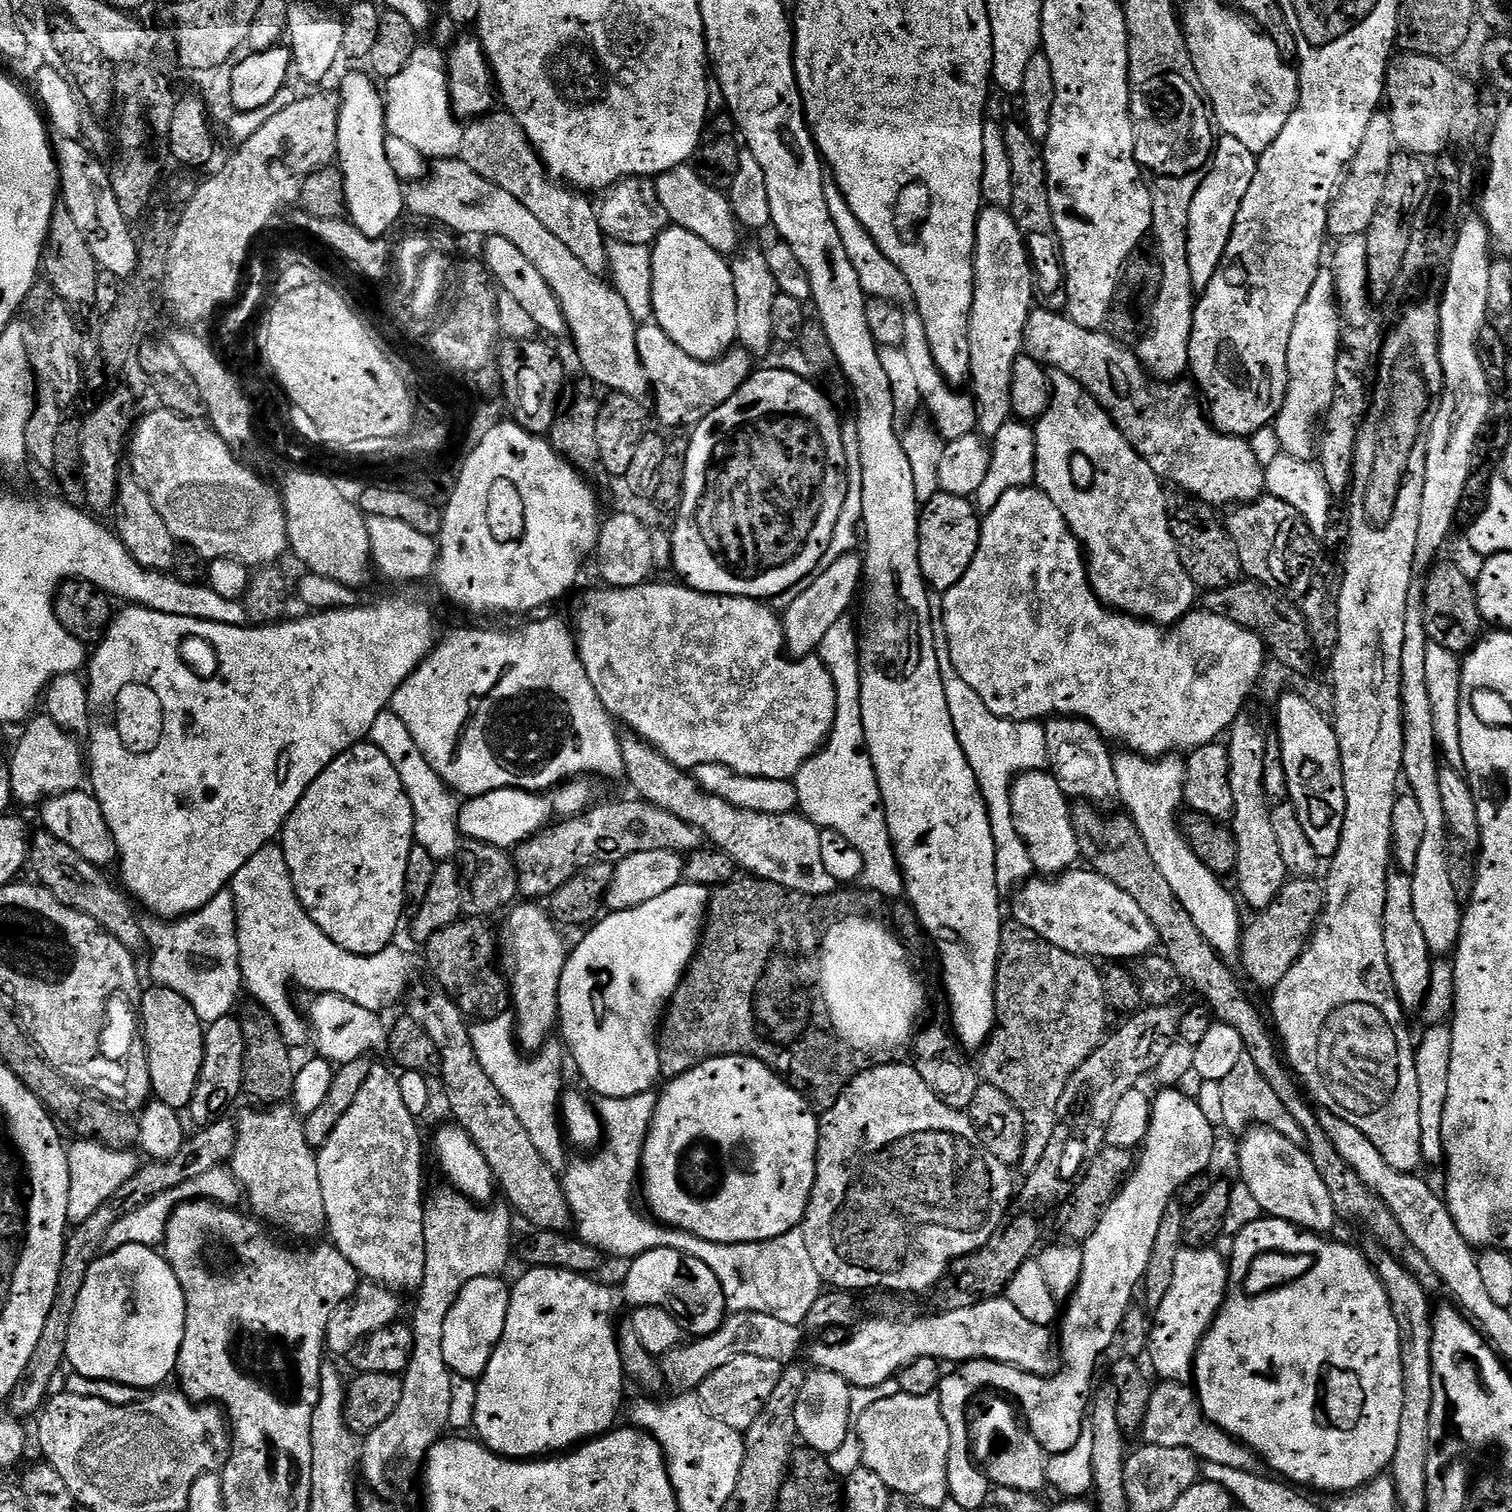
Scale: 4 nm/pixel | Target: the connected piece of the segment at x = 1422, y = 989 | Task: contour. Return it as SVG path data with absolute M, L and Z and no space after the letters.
M1389 871L1386 878L1386 914L1382 918L1382 938L1386 938L1386 962L1390 962L1390 974L1394 978L1394 990L1405 1013L1423 1009L1430 990L1433 952L1426 946L1422 926L1414 914L1414 886L1409 873Z

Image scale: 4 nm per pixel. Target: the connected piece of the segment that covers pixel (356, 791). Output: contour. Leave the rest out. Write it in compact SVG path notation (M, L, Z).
M370 742L355 744L350 750L346 750L338 758L334 758L334 762L330 762L330 766L326 766L326 770L322 770L322 774L318 774L318 778L314 778L314 782L308 787L306 794L302 794L298 806L294 806L290 818L284 823L284 831L280 833L278 840L286 854L286 866L290 870L290 878L294 882L294 890L298 894L302 906L308 911L310 918L318 926L318 930L322 930L322 934L326 934L326 938L330 938L330 942L342 946L342 950L346 950L350 954L359 956L373 956L390 947L395 941L392 939L395 938L396 931L400 928L400 915L403 914L404 908L406 909L404 898L406 858L410 858L410 850L414 843L414 810L410 806L410 798L402 786L402 778L398 778L398 770L394 770L390 758L386 758L386 754L382 754L382 750L378 750L378 746L374 746Z

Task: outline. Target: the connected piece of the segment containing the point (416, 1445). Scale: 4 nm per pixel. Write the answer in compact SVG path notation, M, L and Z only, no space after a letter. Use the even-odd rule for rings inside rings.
M443 1186L436 1193L429 1195L424 1202L424 1233L426 1234L426 1274L422 1278L416 1300L416 1313L410 1319L410 1327L414 1334L414 1354L410 1354L410 1366L402 1373L404 1385L402 1386L402 1402L398 1402L398 1407L395 1408L394 1414L390 1414L390 1418L386 1418L386 1422L382 1422L382 1426L378 1426L373 1432L365 1435L365 1449L362 1453L362 1458L359 1464L359 1471L363 1474L364 1480L369 1489L375 1492L384 1500L389 1502L397 1502L396 1500L404 1500L412 1491L417 1491L418 1477L421 1475L424 1461L428 1458L428 1452L433 1448L438 1441L449 1431L448 1419L450 1418L450 1390L451 1380L454 1375L446 1366L446 1354L442 1354L442 1330L446 1326L446 1314L450 1314L450 1310L454 1306L454 1302L458 1298L458 1294L470 1282L474 1282L474 1278L486 1278L487 1276L500 1276L503 1273L503 1268L507 1266L508 1259L512 1256L512 1218L513 1213L507 1207L504 1208L488 1208L492 1206L481 1206L477 1201L468 1199L467 1196L456 1191L451 1186Z

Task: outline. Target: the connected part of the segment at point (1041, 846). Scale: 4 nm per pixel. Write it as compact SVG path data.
M1051 771L1025 772L1012 781L1012 817L1037 873L1055 878L1077 867L1081 854L1072 821L1072 804Z

